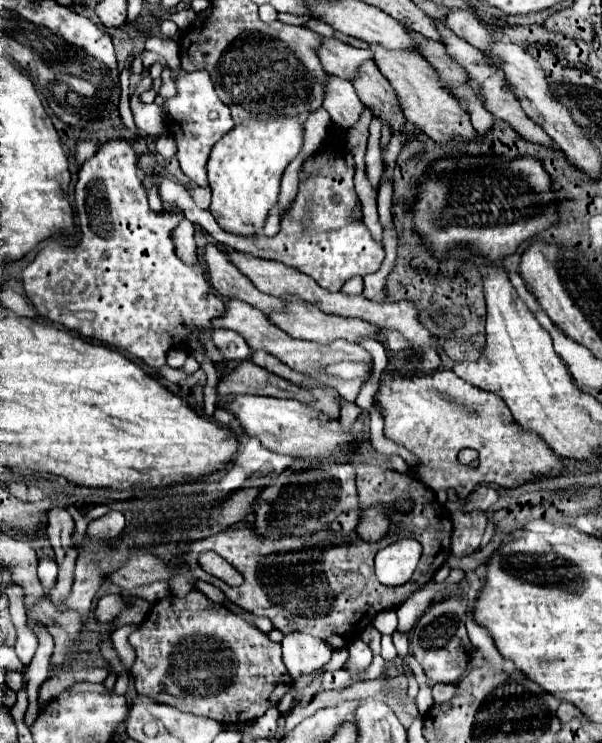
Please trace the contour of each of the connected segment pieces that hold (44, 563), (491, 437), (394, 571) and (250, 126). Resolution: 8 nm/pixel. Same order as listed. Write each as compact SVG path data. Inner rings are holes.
M40 559L38 563L38 579L44 589L52 589L58 577L58 567L52 559Z
M384 371L380 389L374 399L384 409L384 437L406 447L420 459L420 465L412 467L410 471L434 491L446 491L452 487L458 489L460 497L466 497L476 485L512 487L516 481L558 475L562 471L562 463L554 455L554 451L546 447L546 443L542 443L538 435L532 435L532 431L520 429L514 423L514 417L510 415L506 403L498 395L490 391L478 391L478 387L472 387L470 383L458 379L458 375L454 375L452 371L434 371L432 375L390 375L390 371ZM464 447L472 447L480 453L478 467L458 461L458 451Z
M398 539L376 555L376 577L384 585L402 585L406 583L420 559L422 547L416 539Z
M298 117L246 119L234 125L214 147L208 159L212 189L210 213L224 231L238 235L260 233L270 209L276 205L280 179L288 163L300 153L304 125Z

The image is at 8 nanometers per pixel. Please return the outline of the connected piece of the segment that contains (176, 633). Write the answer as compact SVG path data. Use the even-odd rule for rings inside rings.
M190 591L184 599L168 595L156 601L128 641L138 659L130 669L138 695L150 695L150 699L156 703L178 707L178 711L184 713L210 717L224 725L244 723L260 717L268 707L276 705L288 693L288 685L292 683L282 663L280 643L274 643L268 633L262 633L258 627L250 625L224 605L210 601L200 591Z

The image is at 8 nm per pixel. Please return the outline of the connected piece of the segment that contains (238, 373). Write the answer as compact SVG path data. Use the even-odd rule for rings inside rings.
M242 361L238 367L234 367L228 375L220 377L216 383L218 395L268 395L268 397L288 397L298 399L302 403L310 401L312 395L304 389L288 383L286 379L268 373L266 369L258 367L252 361Z

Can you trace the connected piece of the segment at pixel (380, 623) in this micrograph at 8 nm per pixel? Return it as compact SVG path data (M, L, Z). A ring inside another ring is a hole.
M382 611L382 615L376 615L374 623L372 623L382 635L392 635L396 631L398 619L396 619L396 611Z

